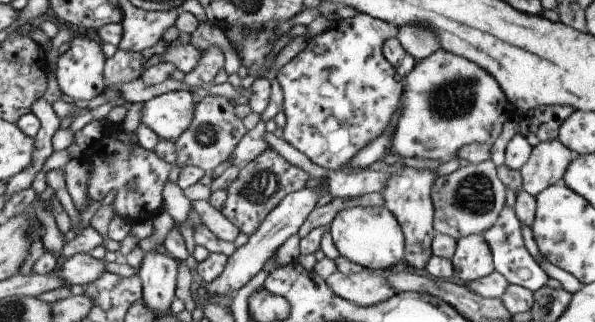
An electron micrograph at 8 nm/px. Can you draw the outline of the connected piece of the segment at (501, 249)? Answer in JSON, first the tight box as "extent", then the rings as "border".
{"extent":[480,204,548,292],"border":[[[504,204],[495,222],[480,235],[491,251],[494,270],[502,274],[508,283],[519,285],[527,288],[527,290],[531,292],[535,292],[547,282],[548,276],[545,275],[541,268],[535,263],[535,259],[525,248],[520,222],[511,207]]]}

